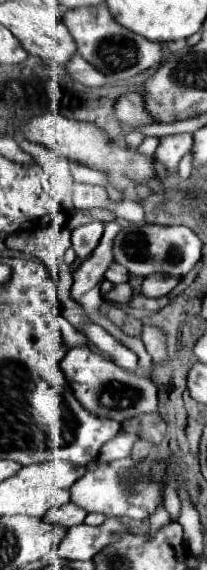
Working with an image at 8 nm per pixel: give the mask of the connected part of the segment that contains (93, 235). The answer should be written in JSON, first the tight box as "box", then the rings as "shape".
{"box":[70,221,104,273],"shape":[[[94,221],[88,225],[76,227],[72,231],[72,249],[76,251],[76,261],[70,265],[72,273],[74,273],[74,269],[78,269],[78,265],[82,265],[82,261],[86,257],[90,257],[90,251],[94,251],[94,247],[98,245],[98,241],[102,237],[102,229],[104,229],[104,225],[100,221]]]}

